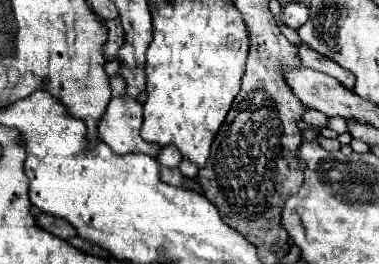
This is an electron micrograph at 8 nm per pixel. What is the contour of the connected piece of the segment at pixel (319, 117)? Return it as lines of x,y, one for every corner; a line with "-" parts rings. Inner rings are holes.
308,109
308,111
304,113
304,123
308,123
308,125
314,125
314,127
326,127
326,123
328,123
328,117
326,117
324,113
320,113
320,111

